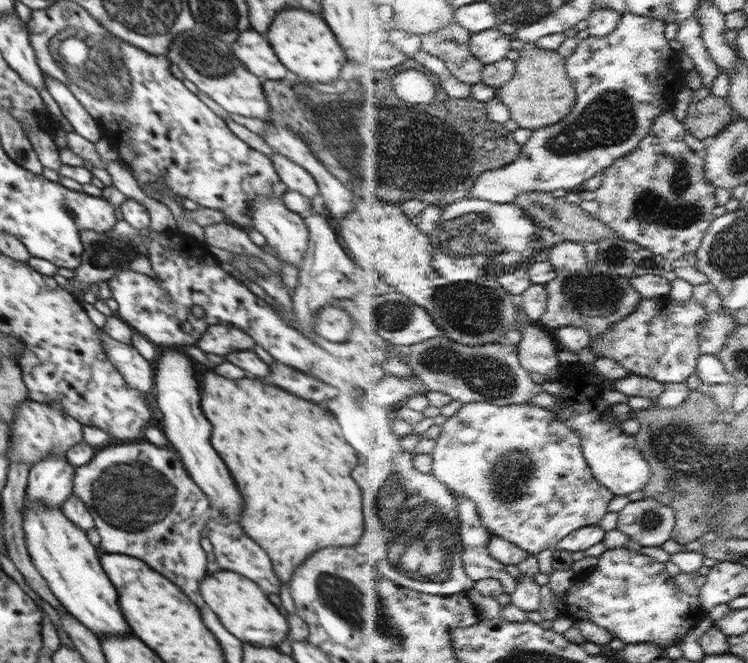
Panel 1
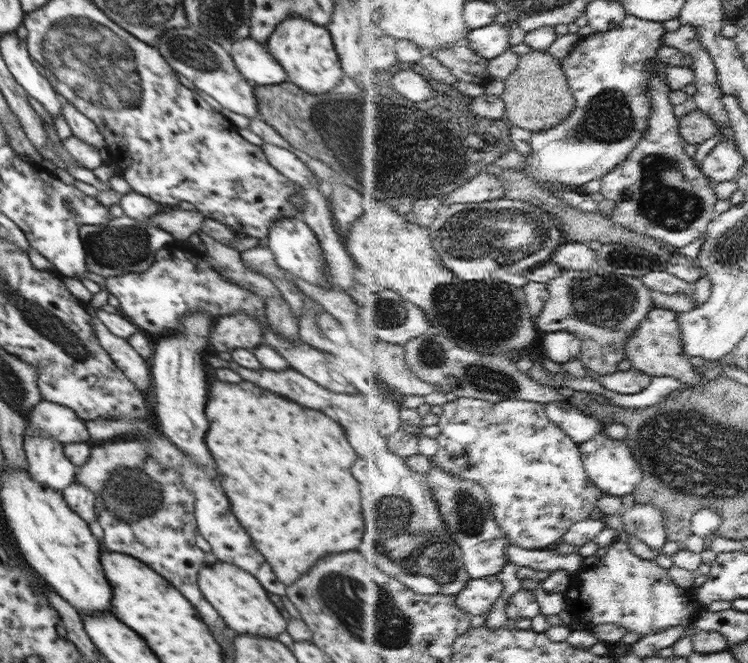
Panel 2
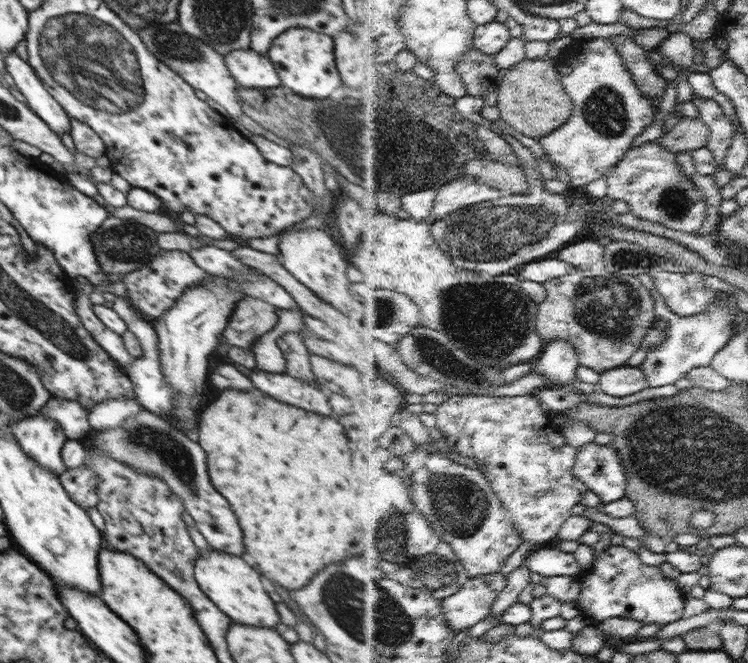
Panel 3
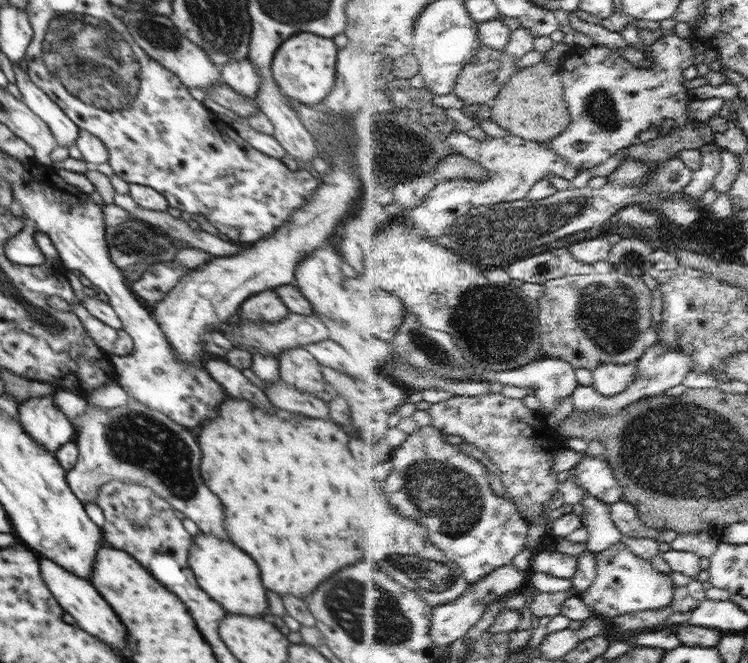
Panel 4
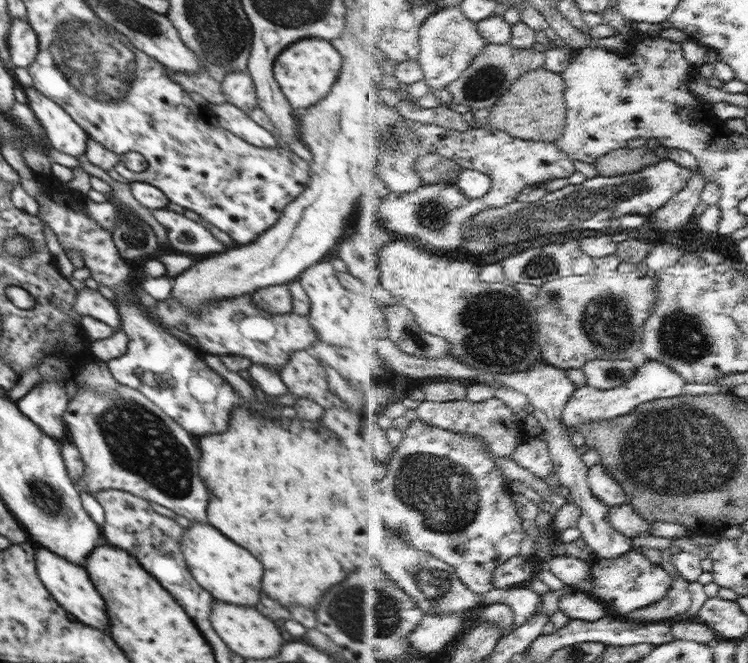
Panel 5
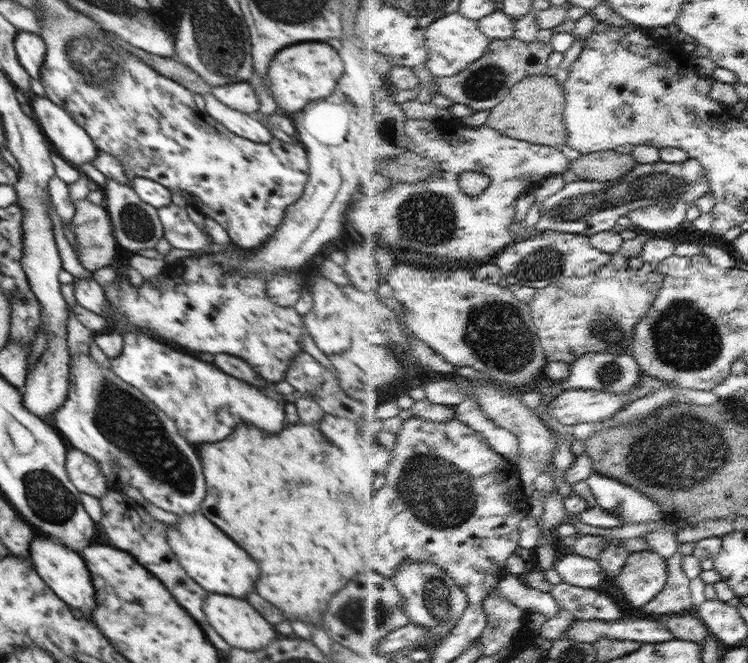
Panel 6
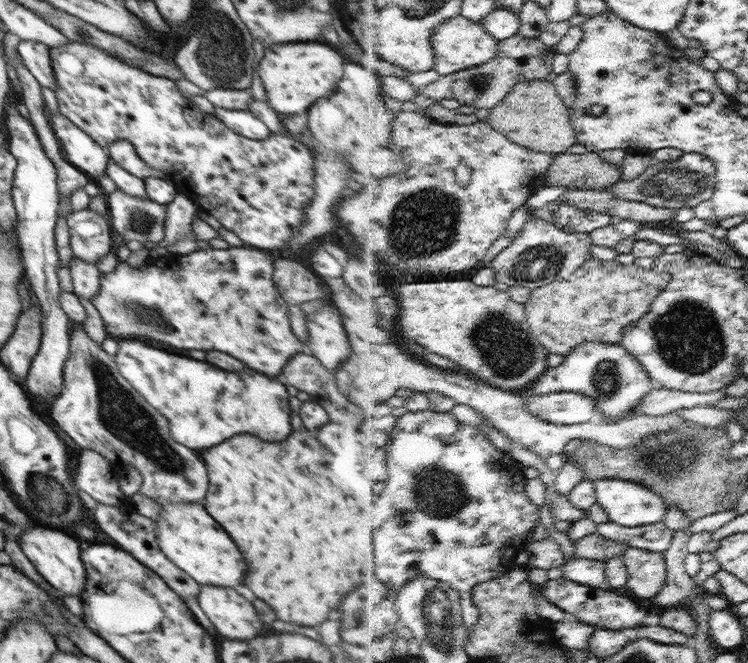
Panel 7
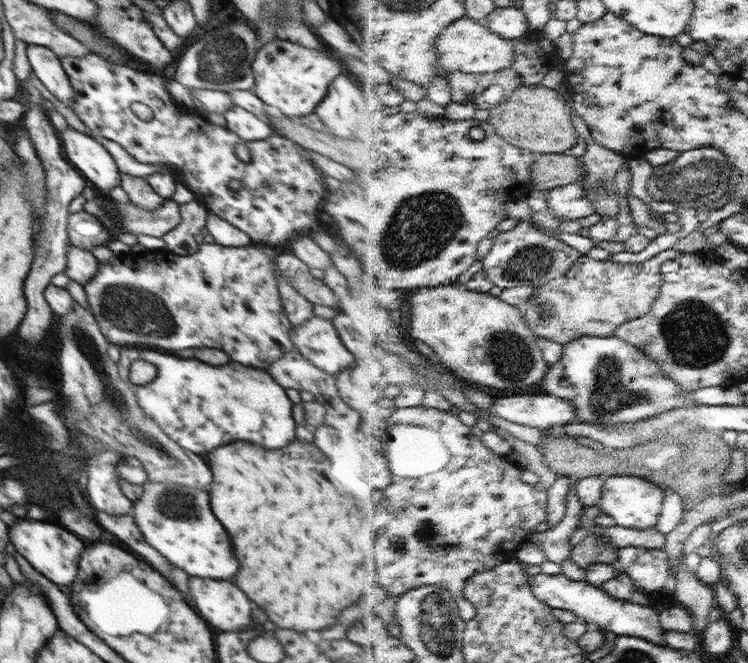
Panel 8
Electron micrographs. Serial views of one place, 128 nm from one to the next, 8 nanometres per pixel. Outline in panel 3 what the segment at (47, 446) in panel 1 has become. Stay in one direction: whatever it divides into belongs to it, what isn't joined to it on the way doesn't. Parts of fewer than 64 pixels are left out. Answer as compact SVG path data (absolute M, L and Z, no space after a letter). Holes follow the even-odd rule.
M52 397L41 408L42 415L54 420L66 435L67 440L80 440L92 432L88 421L89 413L76 400Z

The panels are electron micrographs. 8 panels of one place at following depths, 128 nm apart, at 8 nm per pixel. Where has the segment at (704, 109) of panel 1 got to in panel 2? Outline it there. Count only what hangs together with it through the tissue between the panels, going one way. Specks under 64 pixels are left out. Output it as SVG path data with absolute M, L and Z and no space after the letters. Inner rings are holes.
M700 108L686 114L681 119L680 128L684 139L688 143L697 145L704 144L706 140L710 140L720 133L718 121Z

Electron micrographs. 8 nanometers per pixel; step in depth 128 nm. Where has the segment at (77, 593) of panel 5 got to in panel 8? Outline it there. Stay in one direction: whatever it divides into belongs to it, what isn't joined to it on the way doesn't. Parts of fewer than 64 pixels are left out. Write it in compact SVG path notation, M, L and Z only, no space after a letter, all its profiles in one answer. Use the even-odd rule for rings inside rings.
M31 515L19 518L11 527L8 526L8 536L14 548L22 555L40 574L58 586L75 586L79 571L79 560L84 550L82 538L66 530L58 523L46 523L34 520Z

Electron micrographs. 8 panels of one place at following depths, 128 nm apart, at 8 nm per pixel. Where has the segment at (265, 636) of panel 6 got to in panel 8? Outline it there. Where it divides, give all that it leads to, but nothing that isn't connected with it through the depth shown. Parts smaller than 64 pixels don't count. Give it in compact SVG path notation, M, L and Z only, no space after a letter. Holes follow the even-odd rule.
M190 578L190 592L198 612L214 628L224 628L222 632L242 632L250 626L250 600L238 586L226 580Z

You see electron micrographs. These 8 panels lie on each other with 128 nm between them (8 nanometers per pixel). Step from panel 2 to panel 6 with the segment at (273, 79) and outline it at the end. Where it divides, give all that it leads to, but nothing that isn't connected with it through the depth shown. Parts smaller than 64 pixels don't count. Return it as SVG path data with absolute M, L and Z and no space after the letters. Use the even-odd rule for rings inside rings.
M250 81L214 86L212 94L230 108L251 116L256 116L258 113L260 100L254 88L250 85Z

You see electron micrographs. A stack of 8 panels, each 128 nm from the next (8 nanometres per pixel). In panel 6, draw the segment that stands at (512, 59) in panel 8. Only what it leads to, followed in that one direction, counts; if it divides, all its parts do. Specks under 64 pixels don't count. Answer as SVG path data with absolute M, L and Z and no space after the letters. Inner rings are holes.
M460 11L438 20L426 33L426 40L431 46L432 54L426 64L435 80L459 75L472 66L492 48L493 39L479 28L479 22L467 18Z

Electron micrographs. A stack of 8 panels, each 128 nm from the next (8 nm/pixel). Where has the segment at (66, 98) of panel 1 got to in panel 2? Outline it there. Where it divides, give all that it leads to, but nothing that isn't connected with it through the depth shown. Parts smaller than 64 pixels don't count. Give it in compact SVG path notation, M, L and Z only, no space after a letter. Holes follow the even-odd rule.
M58 95L58 100L62 104L62 116L66 119L68 126L71 128L71 134L78 137L78 139L100 149L106 147L104 137L98 130L98 127L84 116L72 103L68 103L68 99L62 95Z

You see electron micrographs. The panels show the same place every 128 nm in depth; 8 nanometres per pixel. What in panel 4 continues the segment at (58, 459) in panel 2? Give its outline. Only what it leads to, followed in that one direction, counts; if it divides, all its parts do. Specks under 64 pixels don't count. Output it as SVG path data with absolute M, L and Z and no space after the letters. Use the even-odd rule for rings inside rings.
M53 396L24 400L18 405L20 427L48 452L55 453L63 444L74 441L76 428L54 404Z

